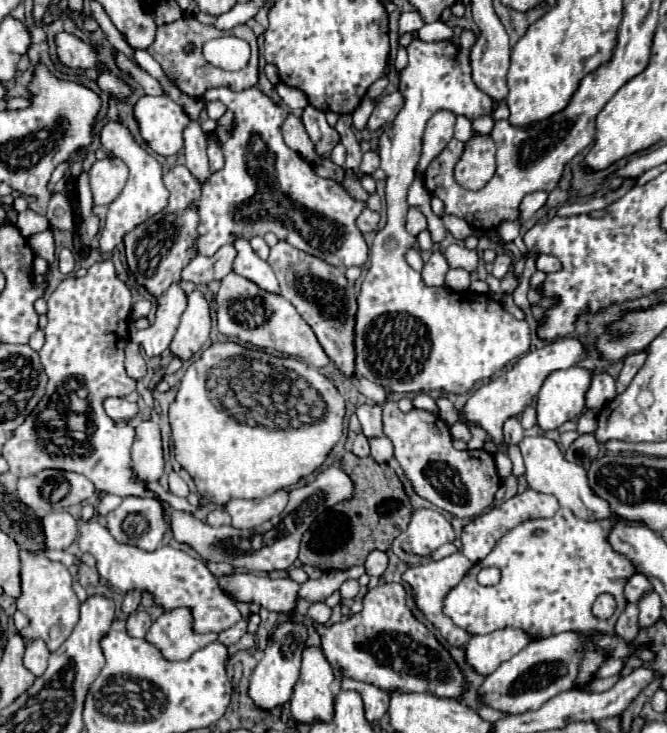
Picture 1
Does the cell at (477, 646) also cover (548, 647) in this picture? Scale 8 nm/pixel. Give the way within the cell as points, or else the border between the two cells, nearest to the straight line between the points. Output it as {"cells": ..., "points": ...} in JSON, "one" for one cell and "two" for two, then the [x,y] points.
{"cells":"two","points":[[485,677],[492,674],[505,660],[509,660],[509,658],[523,650],[532,640]]}

